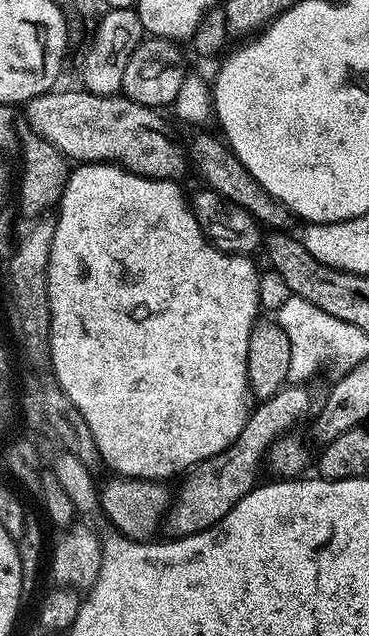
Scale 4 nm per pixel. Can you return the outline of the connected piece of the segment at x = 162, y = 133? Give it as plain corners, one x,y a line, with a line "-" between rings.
85,88
66,90
63,94
51,92
30,99
28,117
30,126
44,140
48,140
57,150
61,150
67,159
78,164
87,162
108,162
117,164
131,174
139,174
145,178
165,178
182,180
188,164
188,150
174,139
170,126
161,118
159,111
153,106
141,106
125,96
113,94
92,94

